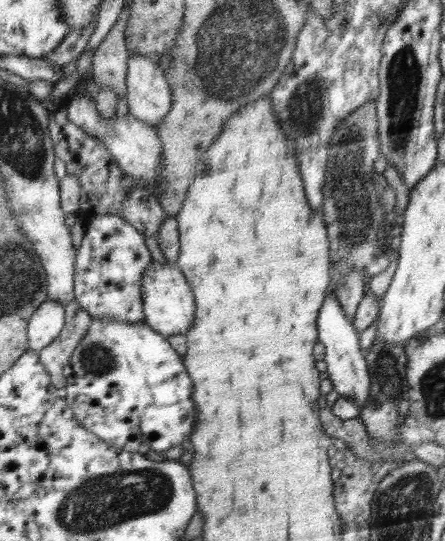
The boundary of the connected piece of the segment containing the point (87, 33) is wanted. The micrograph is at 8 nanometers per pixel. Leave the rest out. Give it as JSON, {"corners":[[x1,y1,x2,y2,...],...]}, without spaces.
{"corners":[[97,17,89,23,89,26,84,26,81,30,70,30,68,37,61,42,61,45,42,58,46,58,51,64,56,64,60,67,75,61,87,46,96,22]]}

